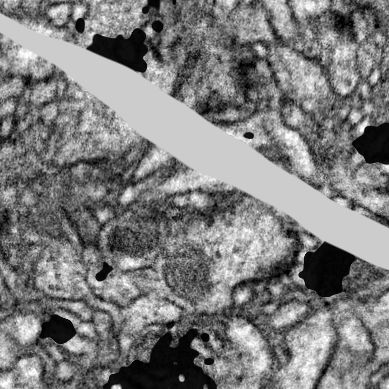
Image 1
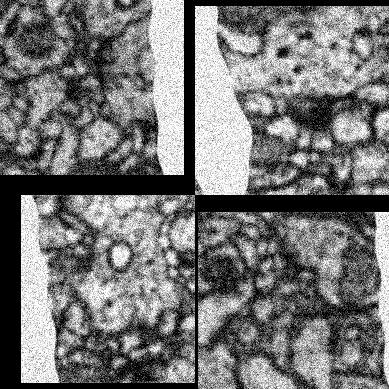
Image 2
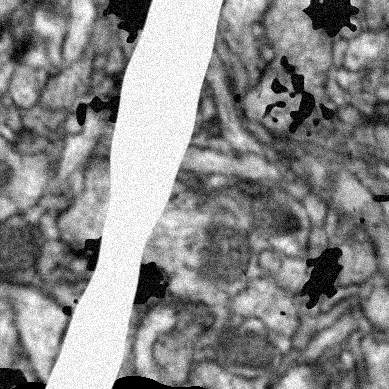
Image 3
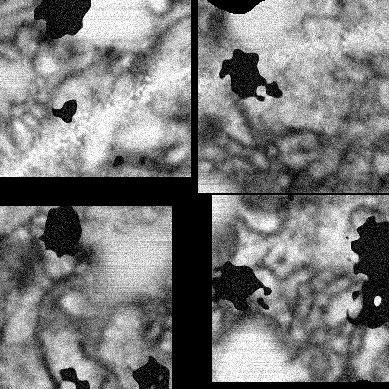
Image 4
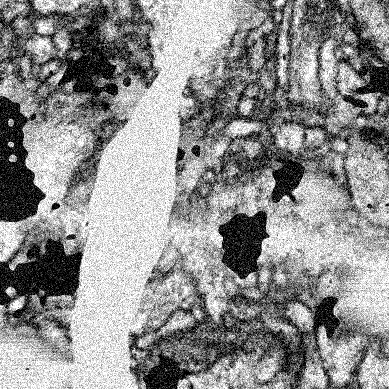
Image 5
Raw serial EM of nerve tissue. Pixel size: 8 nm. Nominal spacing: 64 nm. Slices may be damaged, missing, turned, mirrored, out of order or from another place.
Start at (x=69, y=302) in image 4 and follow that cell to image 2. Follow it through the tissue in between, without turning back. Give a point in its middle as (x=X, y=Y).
(x=262, y=309)

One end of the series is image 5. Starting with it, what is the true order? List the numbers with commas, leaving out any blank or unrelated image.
5, 3, 1, 4, 2

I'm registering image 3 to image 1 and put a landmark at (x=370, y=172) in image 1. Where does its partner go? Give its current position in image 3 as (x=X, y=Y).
(x=3, y=176)

